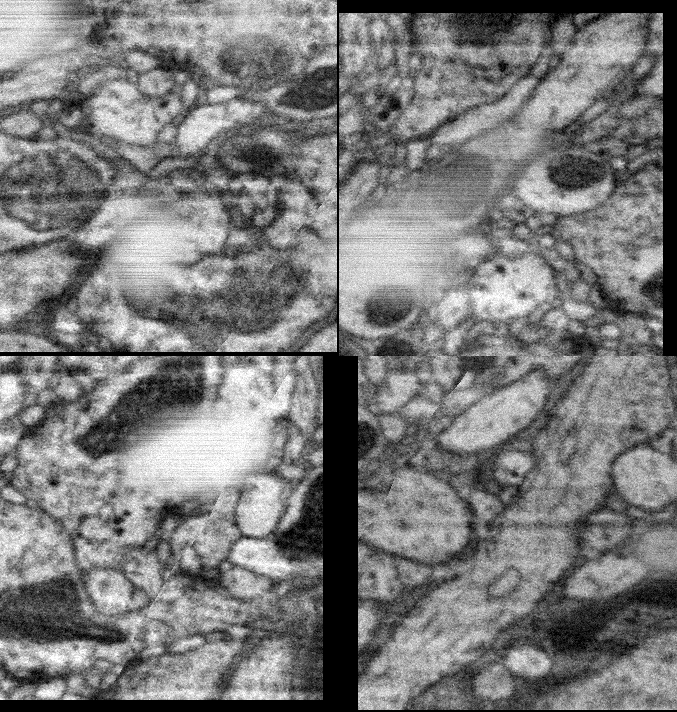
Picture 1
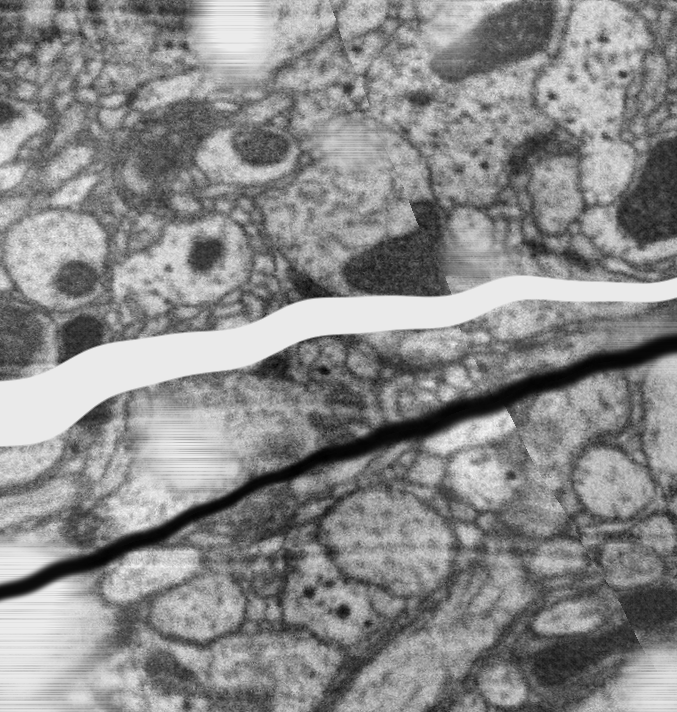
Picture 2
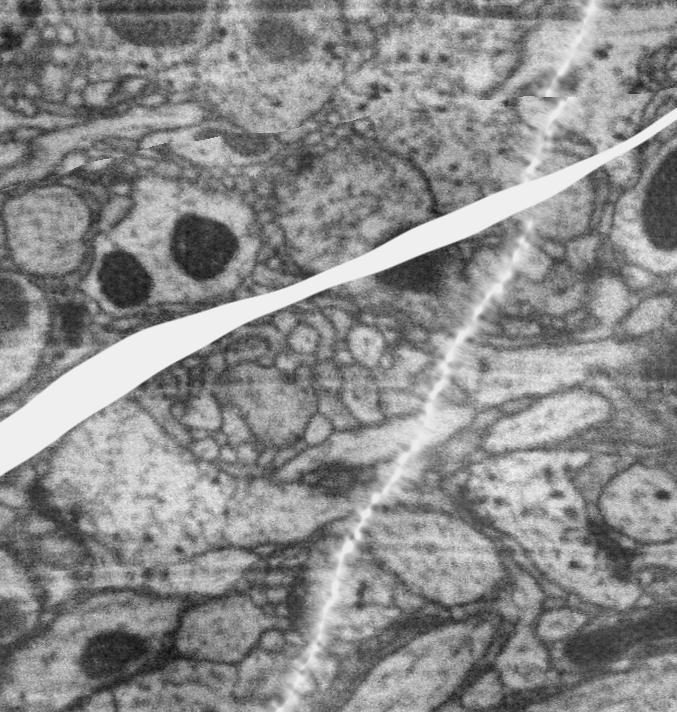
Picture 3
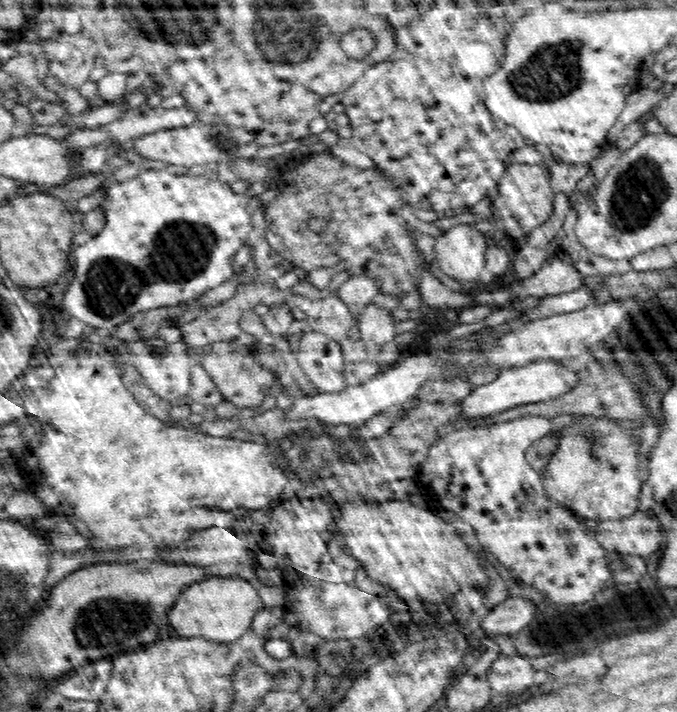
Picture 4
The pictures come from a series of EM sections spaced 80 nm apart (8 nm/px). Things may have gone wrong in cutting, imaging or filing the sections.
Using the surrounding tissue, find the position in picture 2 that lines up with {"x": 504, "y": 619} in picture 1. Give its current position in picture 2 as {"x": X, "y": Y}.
{"x": 481, "y": 650}

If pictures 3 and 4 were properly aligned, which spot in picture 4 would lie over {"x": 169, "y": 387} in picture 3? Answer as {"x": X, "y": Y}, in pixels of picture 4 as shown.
{"x": 136, "y": 356}

